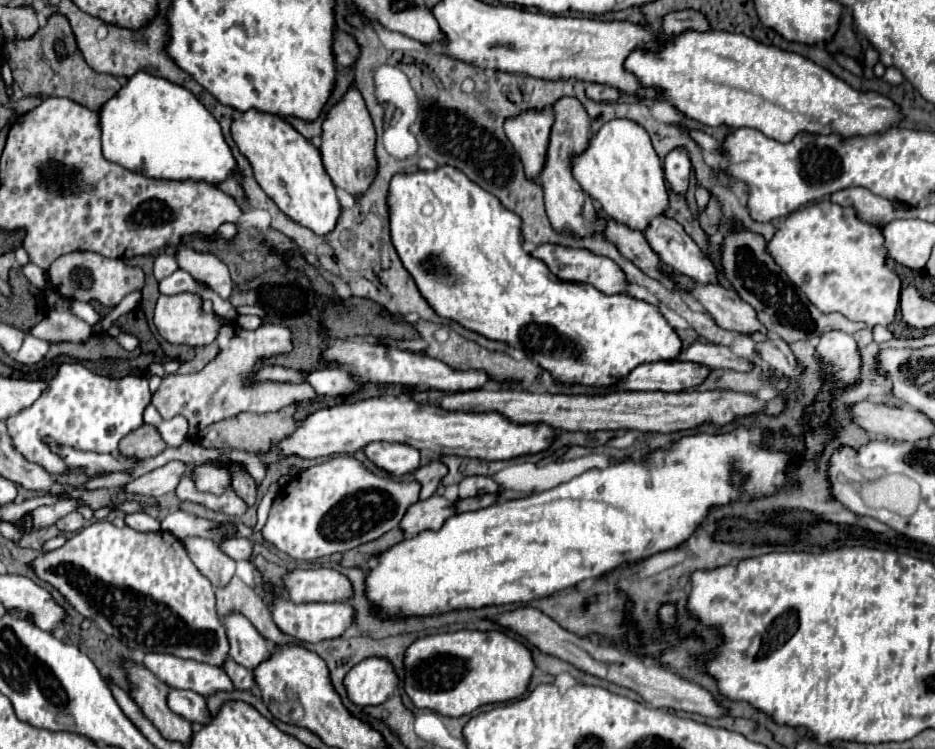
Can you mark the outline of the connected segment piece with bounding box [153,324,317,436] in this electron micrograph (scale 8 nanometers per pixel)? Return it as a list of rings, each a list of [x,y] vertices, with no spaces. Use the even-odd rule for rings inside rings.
[[[223,324],[219,328],[219,354],[195,374],[171,374],[163,376],[161,386],[153,394],[153,406],[163,420],[183,414],[189,420],[189,434],[197,436],[203,428],[223,418],[231,418],[241,412],[277,412],[289,404],[313,402],[317,398],[313,386],[285,384],[273,380],[253,380],[253,374],[261,368],[265,358],[289,354],[293,350],[291,330],[277,324],[263,324],[257,330],[243,330],[237,324]]]

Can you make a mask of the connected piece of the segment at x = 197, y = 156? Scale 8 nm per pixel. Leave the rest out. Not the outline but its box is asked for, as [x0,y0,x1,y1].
[101,72,237,184]

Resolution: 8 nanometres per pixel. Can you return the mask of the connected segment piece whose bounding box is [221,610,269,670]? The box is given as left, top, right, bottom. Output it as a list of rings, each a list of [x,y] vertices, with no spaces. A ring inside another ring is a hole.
[[[231,610],[221,618],[221,622],[227,630],[229,656],[237,664],[253,670],[259,662],[263,662],[269,656],[269,644],[243,614]]]

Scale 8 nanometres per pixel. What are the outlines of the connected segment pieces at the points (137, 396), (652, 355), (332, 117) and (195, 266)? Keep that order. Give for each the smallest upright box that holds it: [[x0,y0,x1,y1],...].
[[5,362,151,474],[387,166,681,386],[321,84,377,198],[175,248,233,300]]

